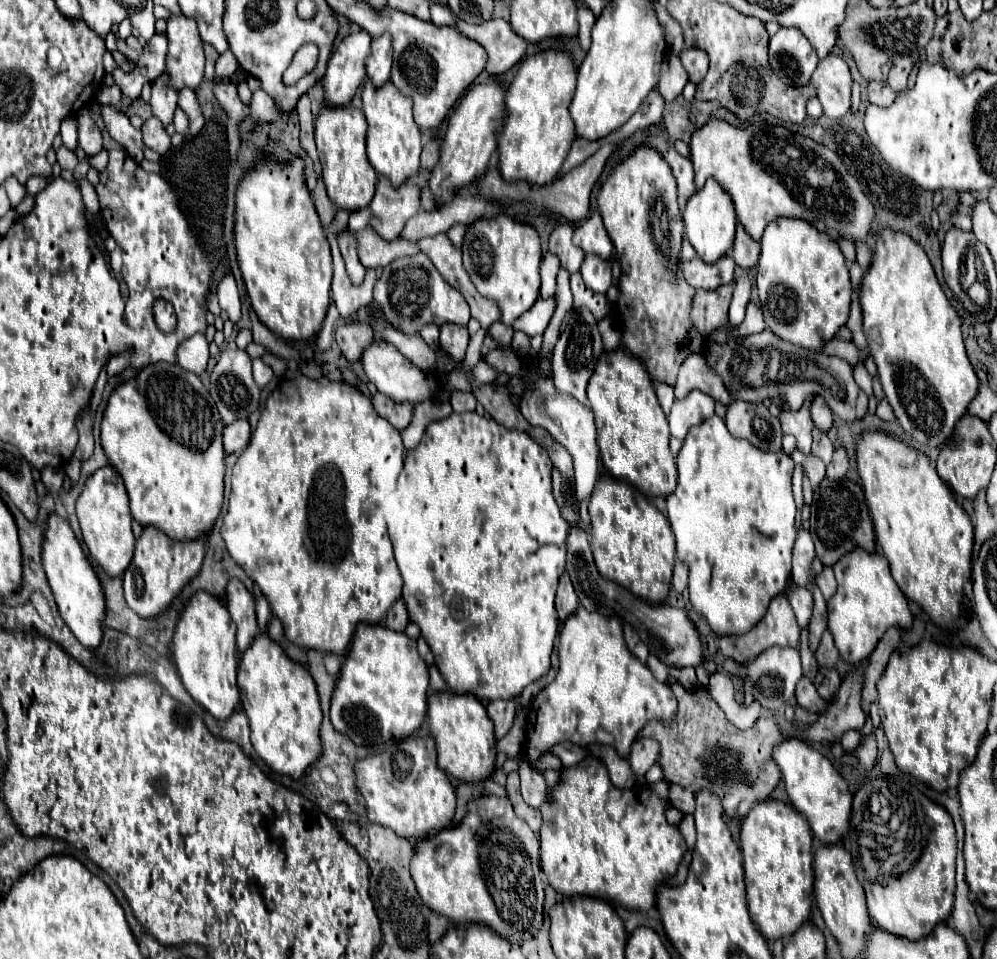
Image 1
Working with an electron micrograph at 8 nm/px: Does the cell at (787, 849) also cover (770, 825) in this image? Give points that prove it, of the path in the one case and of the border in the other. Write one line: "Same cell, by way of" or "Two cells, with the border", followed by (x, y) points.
Same cell, by way of (788, 826)

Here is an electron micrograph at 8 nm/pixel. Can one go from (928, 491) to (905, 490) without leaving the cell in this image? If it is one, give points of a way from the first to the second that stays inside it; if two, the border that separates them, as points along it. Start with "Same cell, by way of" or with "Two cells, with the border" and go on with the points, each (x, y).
Same cell, by way of (916, 484)

